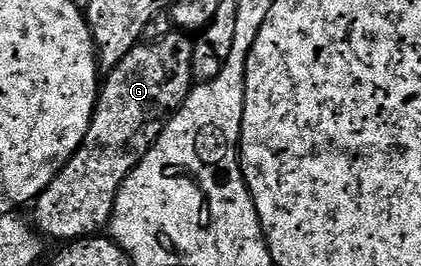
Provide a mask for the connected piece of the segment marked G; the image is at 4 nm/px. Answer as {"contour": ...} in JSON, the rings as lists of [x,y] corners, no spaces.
{"contour":[[[172,33],[157,39],[156,42],[149,43],[148,46],[135,45],[106,75],[99,97],[95,99],[95,114],[91,118],[83,143],[79,145],[79,151],[63,165],[57,177],[51,180],[33,203],[36,222],[34,225],[40,235],[48,234],[51,238],[78,240],[94,235],[100,231],[97,229],[101,226],[108,225],[121,184],[127,179],[132,168],[147,155],[167,119],[182,106],[183,101],[191,92],[193,42],[186,33]]]}

